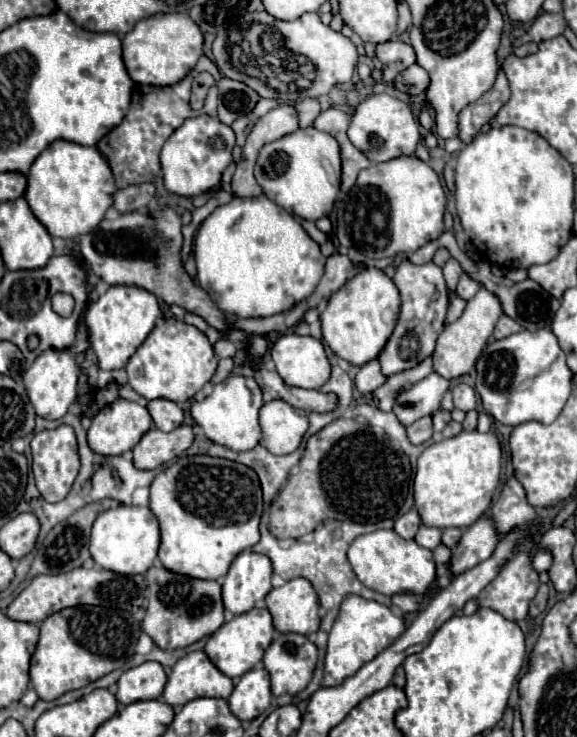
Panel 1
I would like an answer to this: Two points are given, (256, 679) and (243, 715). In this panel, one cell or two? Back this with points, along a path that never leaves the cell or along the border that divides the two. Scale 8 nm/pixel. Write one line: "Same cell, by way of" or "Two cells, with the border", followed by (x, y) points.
Same cell, by way of (253, 693)

